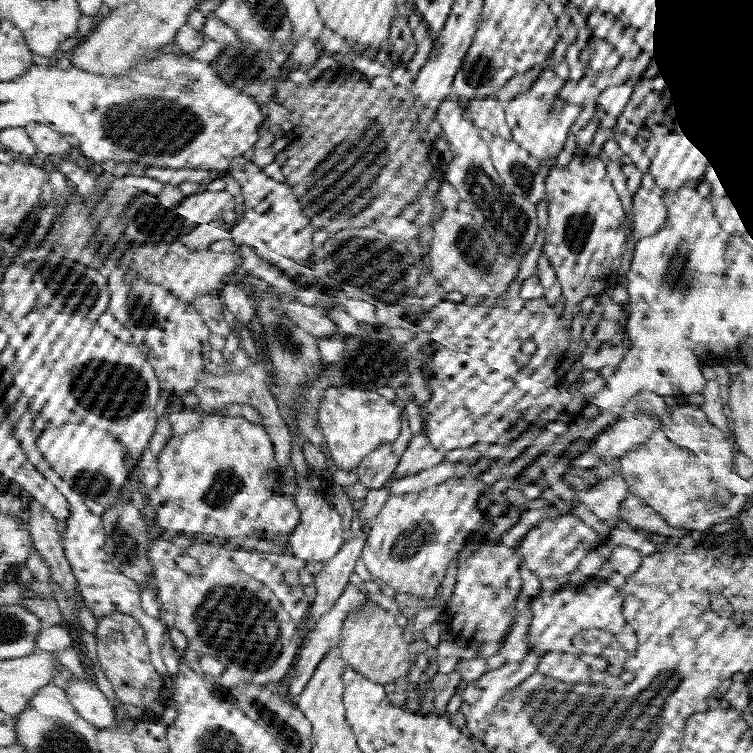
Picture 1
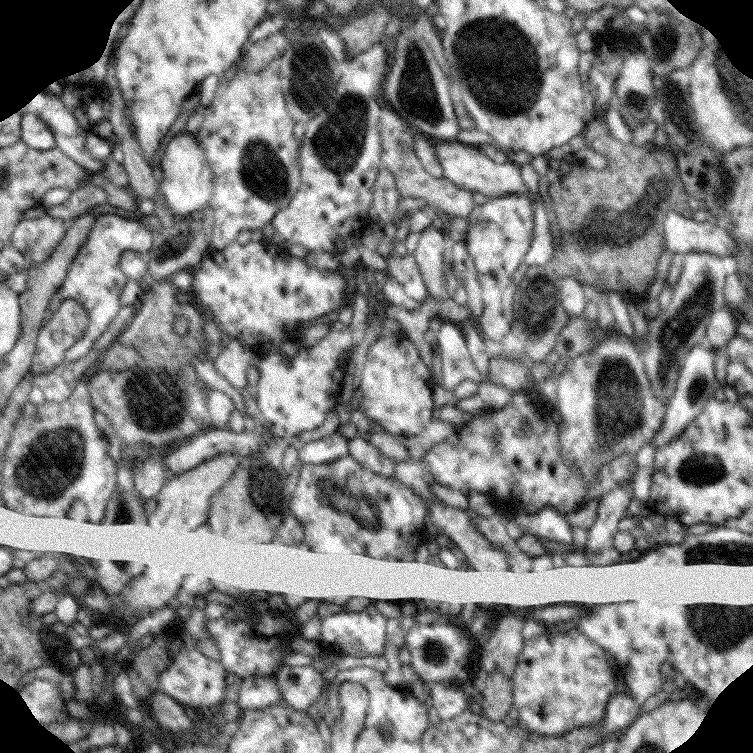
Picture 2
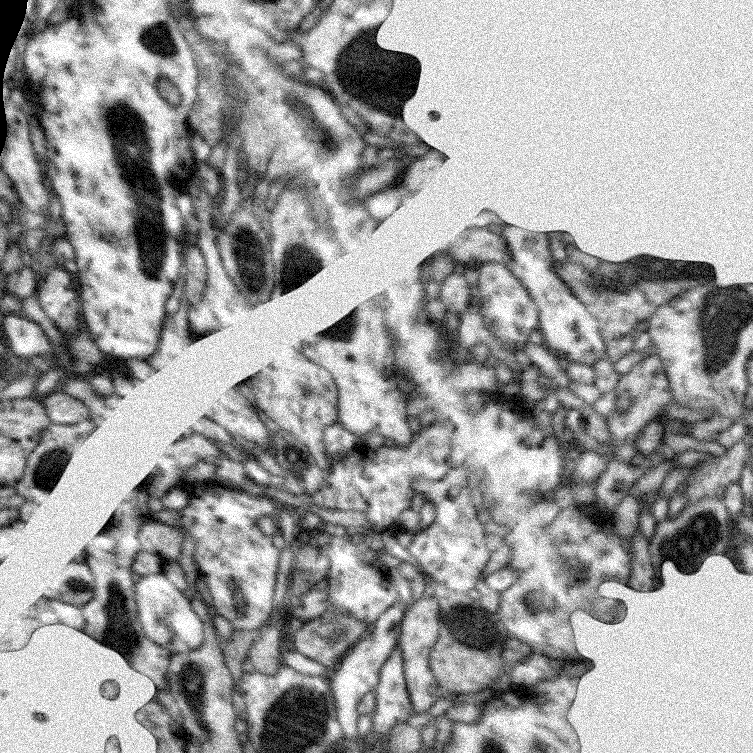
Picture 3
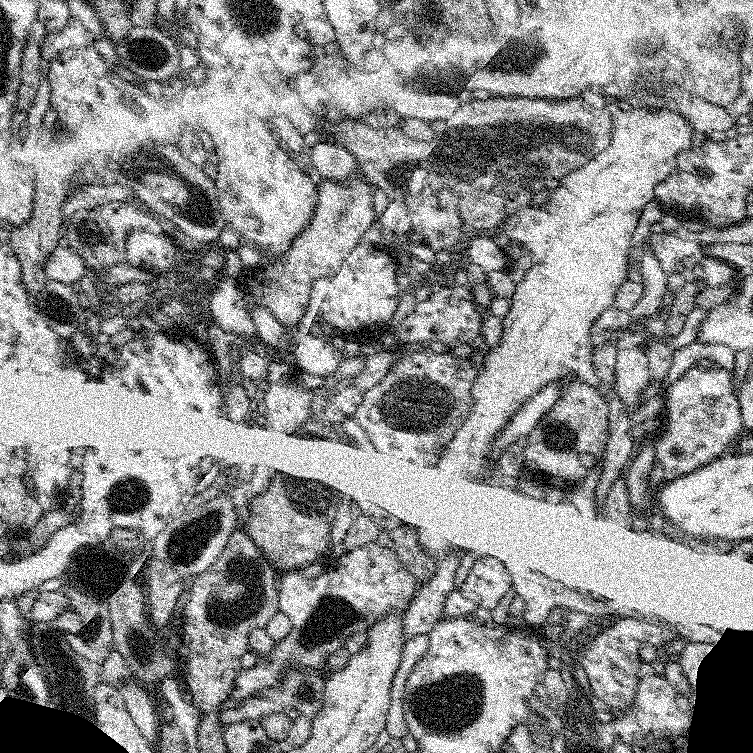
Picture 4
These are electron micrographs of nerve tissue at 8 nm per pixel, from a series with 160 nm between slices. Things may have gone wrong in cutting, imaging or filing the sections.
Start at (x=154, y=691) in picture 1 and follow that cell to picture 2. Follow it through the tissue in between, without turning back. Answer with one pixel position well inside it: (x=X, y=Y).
(x=68, y=327)

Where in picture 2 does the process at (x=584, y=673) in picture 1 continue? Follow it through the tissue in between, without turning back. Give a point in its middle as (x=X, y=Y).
(x=347, y=727)

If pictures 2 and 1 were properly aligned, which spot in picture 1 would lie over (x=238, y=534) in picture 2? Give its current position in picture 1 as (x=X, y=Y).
(x=376, y=659)

